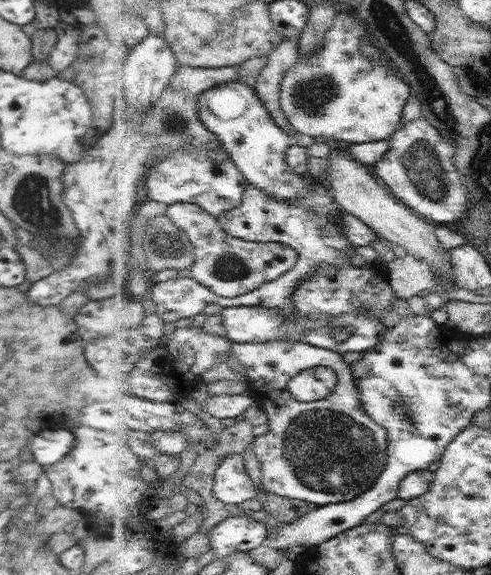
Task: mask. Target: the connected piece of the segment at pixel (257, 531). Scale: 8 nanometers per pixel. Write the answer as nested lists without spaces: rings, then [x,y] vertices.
[[[229,516],[213,529],[212,533],[212,547],[222,559],[227,559],[230,555],[237,552],[247,552],[251,549],[257,549],[261,545],[268,543],[271,532],[269,531],[267,523],[257,521],[253,517]]]

